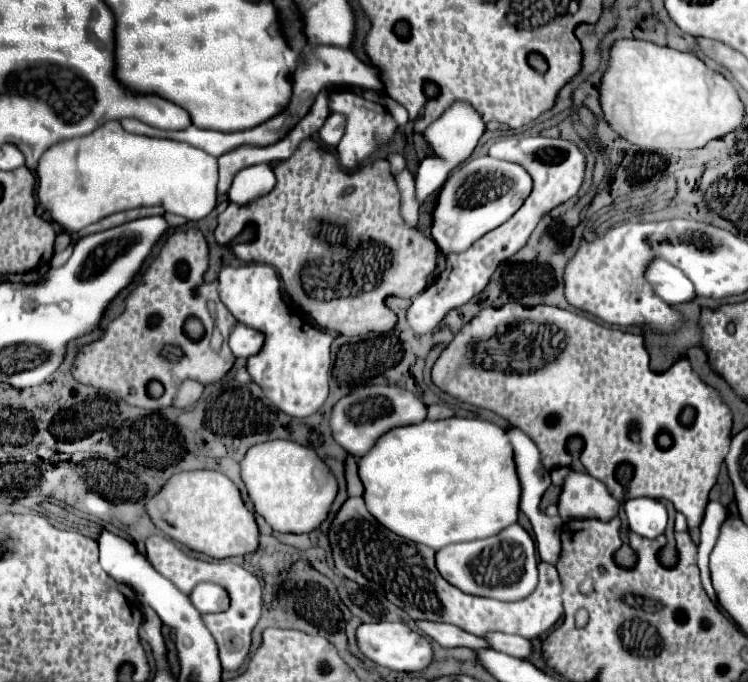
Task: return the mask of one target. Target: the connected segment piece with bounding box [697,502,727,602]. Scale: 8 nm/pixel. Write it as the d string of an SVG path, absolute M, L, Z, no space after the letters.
M711 502L705 510L705 518L701 522L701 542L699 542L699 556L697 556L697 566L701 570L701 584L707 592L707 596L717 602L715 598L715 590L711 586L711 578L709 578L709 568L707 568L707 560L709 560L709 554L717 542L717 536L719 536L719 528L725 520L727 512L725 508L719 504L719 502Z

